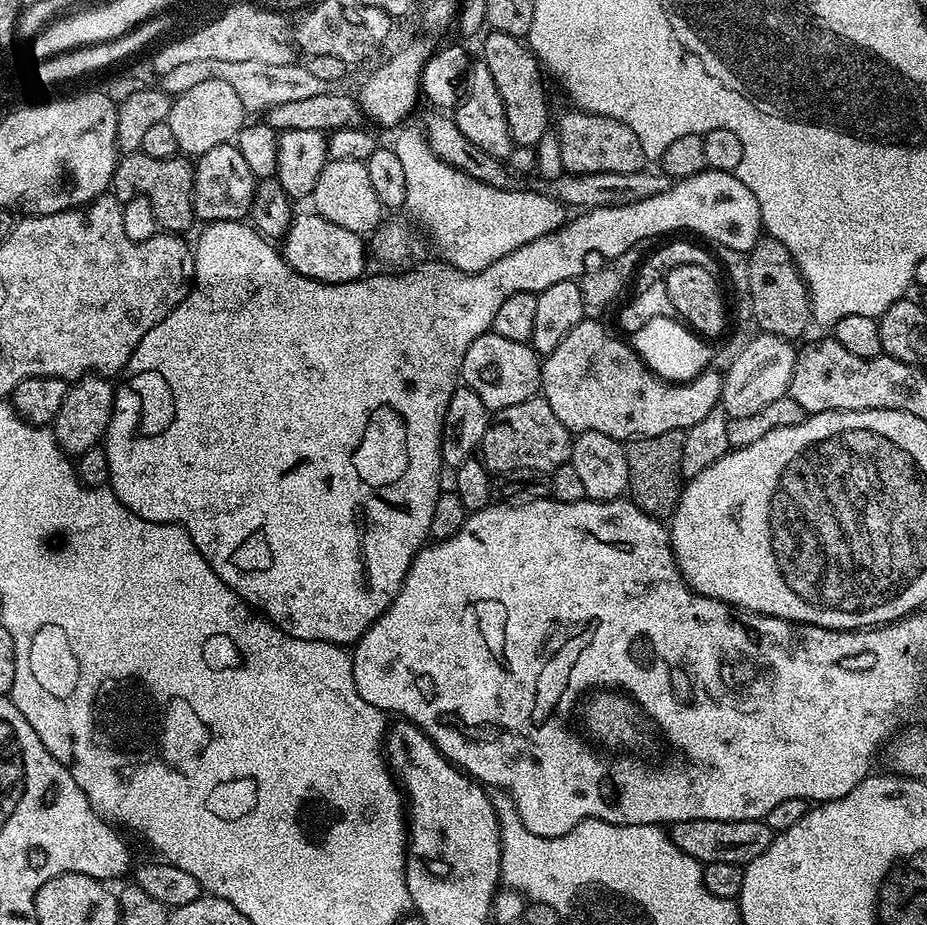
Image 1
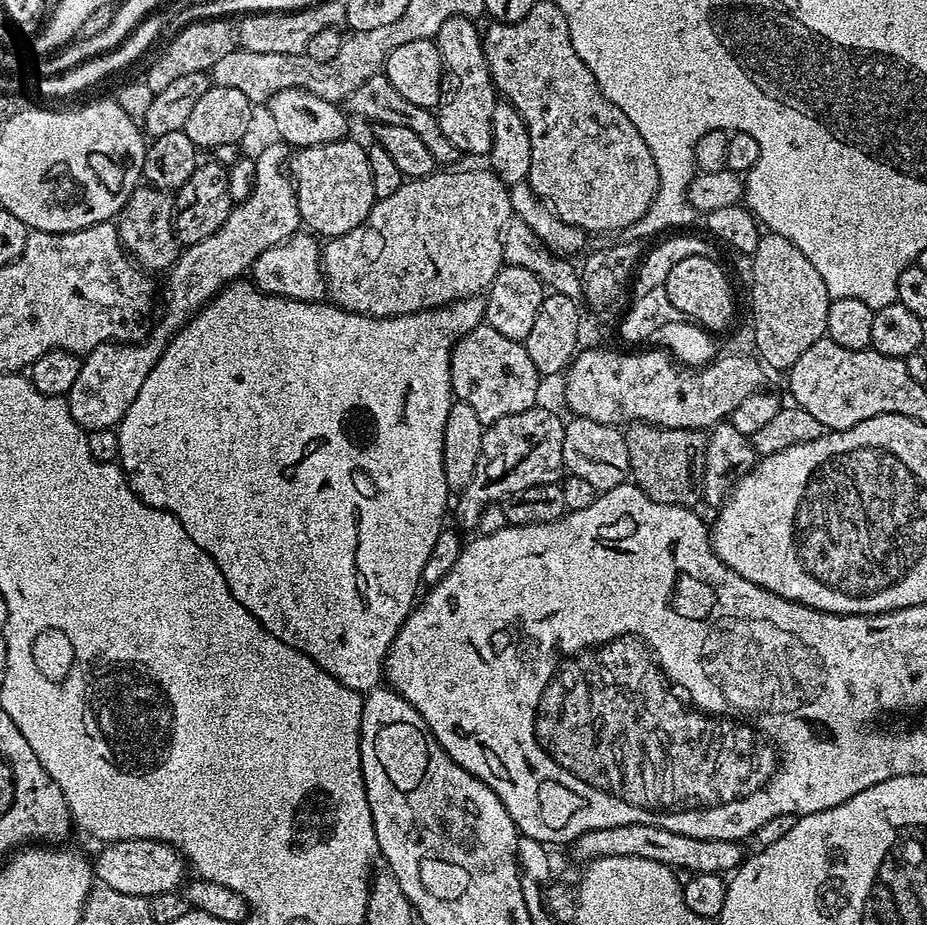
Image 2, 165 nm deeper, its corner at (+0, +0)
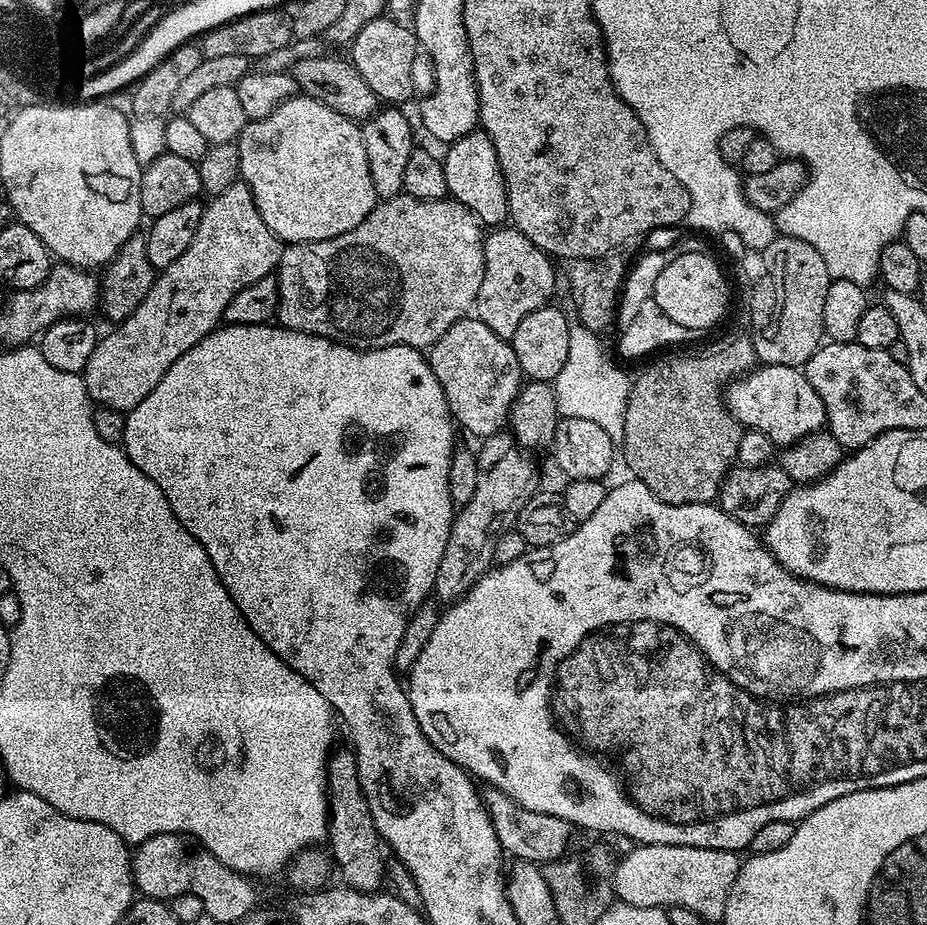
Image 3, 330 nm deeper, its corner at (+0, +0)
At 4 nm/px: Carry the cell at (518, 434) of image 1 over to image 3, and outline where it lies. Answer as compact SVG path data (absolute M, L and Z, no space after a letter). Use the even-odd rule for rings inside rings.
M511 435L485 436L481 444L475 453L478 484L474 496L453 515L450 538L446 538L446 550L442 550L442 562L438 562L434 596L444 606L455 604L493 567L494 544L509 526L515 525L522 506L538 492L536 464Z

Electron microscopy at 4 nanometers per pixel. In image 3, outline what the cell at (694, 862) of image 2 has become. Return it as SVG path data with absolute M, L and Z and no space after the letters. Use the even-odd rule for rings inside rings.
M485 787L482 792L484 809L490 814L490 822L494 822L494 834L498 834L498 842L505 853L508 852L516 860L525 860L531 864L546 865L558 860L569 851L568 843L572 840L574 826L562 818L554 818L554 814L542 814L538 810L526 810L514 798L502 794L502 790Z

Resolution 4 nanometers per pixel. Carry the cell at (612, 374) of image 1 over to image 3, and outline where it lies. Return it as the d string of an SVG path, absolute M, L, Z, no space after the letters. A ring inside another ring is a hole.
M768 364L757 367L727 385L726 403L741 426L766 434L776 446L797 444L826 424L822 398L818 398L818 390L810 386L799 367Z

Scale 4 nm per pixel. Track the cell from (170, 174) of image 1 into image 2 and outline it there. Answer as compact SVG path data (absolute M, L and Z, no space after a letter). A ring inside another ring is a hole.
M138 186L130 194L120 215L115 217L114 223L116 233L120 236L120 245L145 273L160 271L163 273L180 257L182 245L177 240L176 231L172 225L173 215L174 200L169 193L160 188Z

